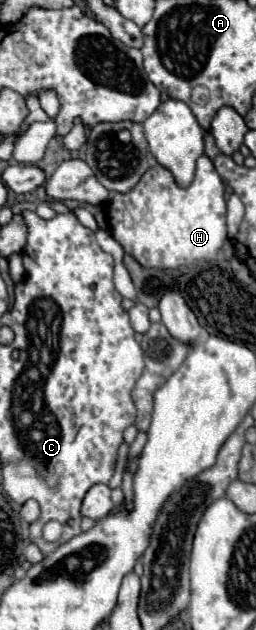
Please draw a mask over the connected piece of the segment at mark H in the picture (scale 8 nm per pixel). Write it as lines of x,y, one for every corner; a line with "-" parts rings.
206,155
198,159
196,177
186,189
176,185
168,169
154,165
134,191
126,195
114,193
112,201
106,205
106,219
112,237
142,267
180,269
214,261
226,241
224,183

